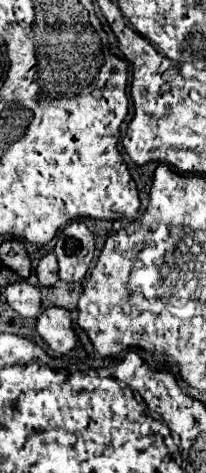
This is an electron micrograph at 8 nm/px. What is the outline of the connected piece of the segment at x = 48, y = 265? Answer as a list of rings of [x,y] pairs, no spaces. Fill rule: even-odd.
[[[48,253],[46,257],[40,259],[38,267],[36,267],[36,275],[42,287],[52,287],[58,281],[58,261],[54,257],[54,253]]]

